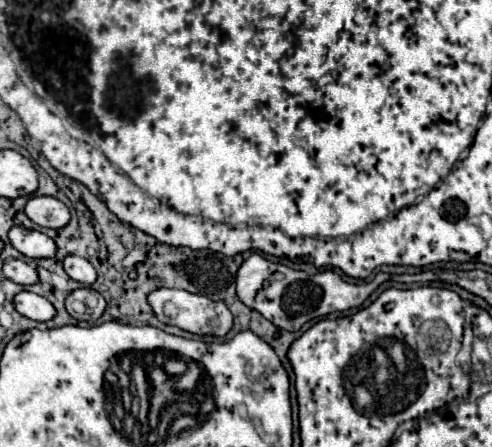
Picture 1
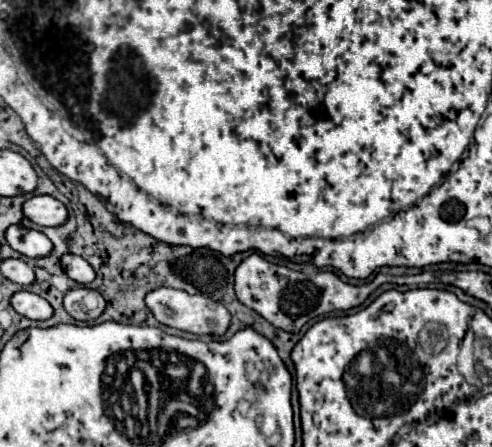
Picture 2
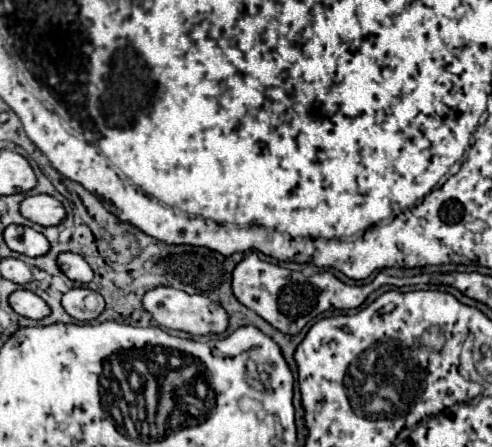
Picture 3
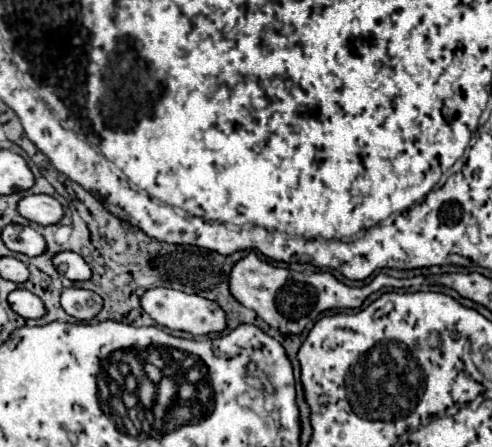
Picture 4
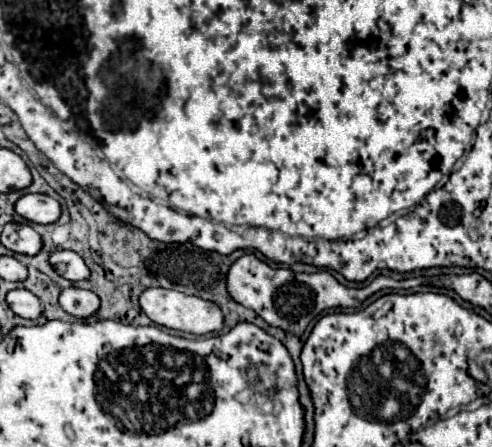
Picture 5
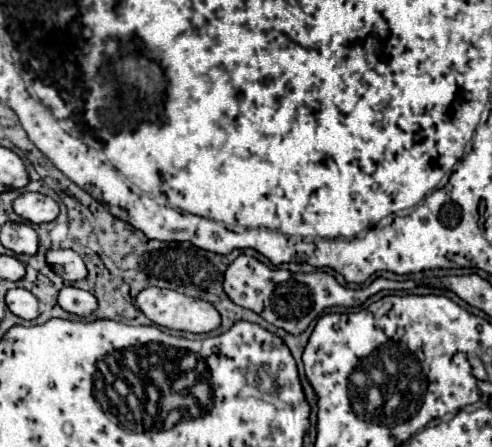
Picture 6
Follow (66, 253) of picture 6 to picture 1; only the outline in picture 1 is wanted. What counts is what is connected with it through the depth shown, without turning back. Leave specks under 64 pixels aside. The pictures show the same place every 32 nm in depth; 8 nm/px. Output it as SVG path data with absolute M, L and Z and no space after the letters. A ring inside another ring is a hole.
M66 256L64 260L64 270L70 278L74 278L76 282L82 282L82 284L94 284L96 282L96 270L94 266L86 260L86 258L80 258L80 256Z

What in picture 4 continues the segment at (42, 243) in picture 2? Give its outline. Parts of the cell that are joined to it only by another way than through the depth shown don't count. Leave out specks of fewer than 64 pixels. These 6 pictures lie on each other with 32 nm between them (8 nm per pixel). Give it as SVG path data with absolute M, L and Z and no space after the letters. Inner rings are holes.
M8 224L2 230L2 240L12 252L20 252L26 256L40 256L46 250L46 240L30 226Z

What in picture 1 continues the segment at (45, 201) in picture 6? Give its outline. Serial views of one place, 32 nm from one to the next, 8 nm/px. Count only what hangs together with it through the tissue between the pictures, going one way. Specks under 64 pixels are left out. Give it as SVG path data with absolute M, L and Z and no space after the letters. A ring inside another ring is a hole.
M32 196L26 204L26 216L38 226L64 228L70 222L70 210L52 196Z

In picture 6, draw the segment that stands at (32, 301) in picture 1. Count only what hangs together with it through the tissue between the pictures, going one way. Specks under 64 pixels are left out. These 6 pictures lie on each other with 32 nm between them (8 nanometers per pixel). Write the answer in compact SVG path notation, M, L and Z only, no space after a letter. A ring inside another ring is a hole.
M14 288L14 290L8 290L8 294L6 294L6 304L8 304L8 308L16 314L16 316L20 316L20 318L24 318L24 320L34 320L34 318L38 318L38 298L32 294L32 292L28 292L28 290L24 290L24 288Z

